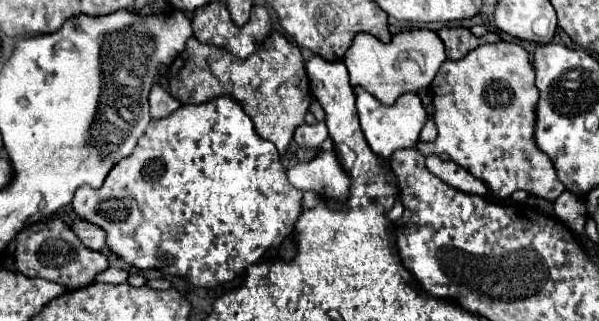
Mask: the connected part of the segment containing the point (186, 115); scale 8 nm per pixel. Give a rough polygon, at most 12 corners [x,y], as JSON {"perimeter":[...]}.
{"perimeter":[[227,96],[71,206],[127,264],[233,280],[303,210]]}

